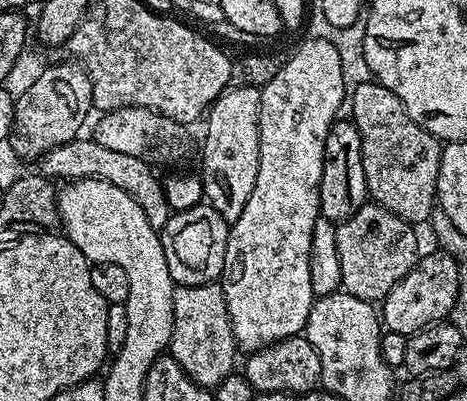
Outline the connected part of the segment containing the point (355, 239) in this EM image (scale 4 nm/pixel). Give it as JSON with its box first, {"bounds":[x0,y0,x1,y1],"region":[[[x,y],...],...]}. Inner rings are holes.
{"bounds":[334,202,420,301],"region":[[[367,202],[352,217],[334,228],[336,250],[340,252],[341,290],[352,297],[381,301],[405,277],[420,258],[415,228],[377,203]]]}

